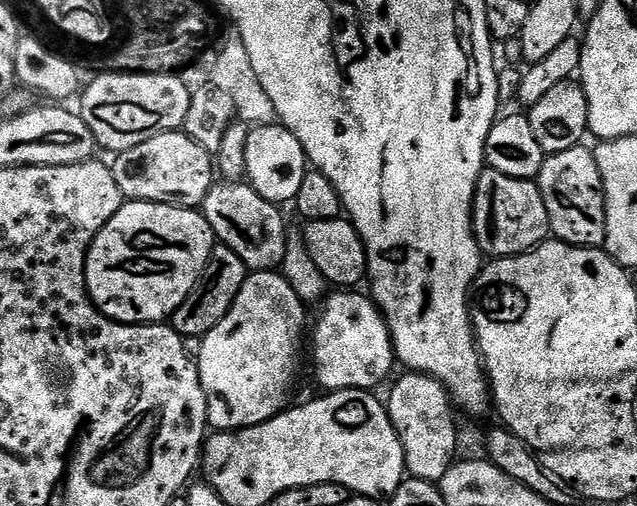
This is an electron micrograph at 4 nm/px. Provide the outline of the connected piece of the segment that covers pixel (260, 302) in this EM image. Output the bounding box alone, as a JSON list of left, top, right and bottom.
[197,270,306,431]

